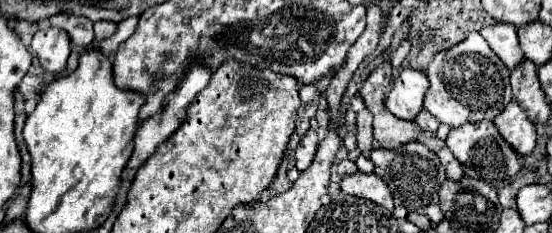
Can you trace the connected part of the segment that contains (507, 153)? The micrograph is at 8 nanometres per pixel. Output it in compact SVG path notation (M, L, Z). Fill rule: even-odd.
M488 120L464 124L460 128L452 128L452 132L446 138L446 146L452 150L452 154L460 160L462 166L474 168L482 176L482 180L486 180L490 184L494 180L512 178L524 168L522 156L518 156L518 152L500 136L494 122L488 122Z

